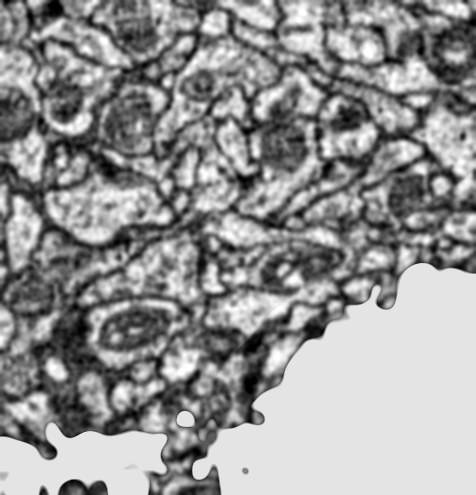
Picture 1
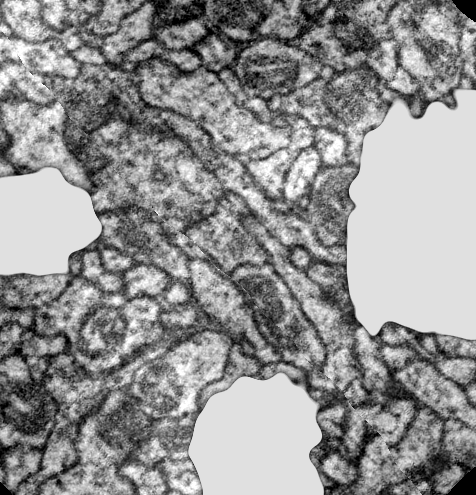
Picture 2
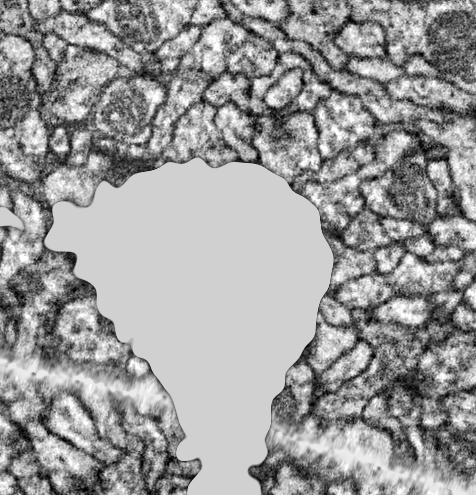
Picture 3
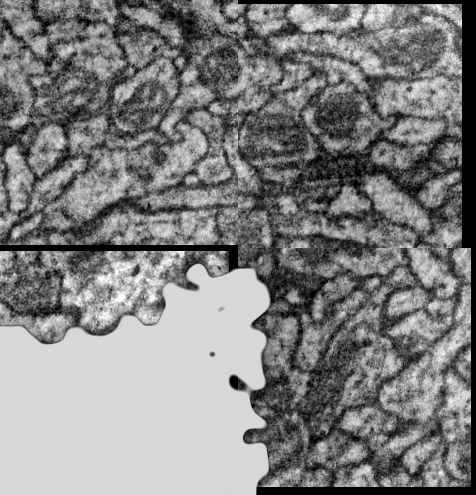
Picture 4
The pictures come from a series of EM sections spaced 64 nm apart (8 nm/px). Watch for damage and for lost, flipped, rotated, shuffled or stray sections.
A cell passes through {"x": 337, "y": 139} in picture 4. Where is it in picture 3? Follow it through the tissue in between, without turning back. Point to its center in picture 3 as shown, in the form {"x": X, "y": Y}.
{"x": 342, "y": 121}

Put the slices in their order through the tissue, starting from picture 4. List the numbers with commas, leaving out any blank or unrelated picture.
4, 2, 1, 3

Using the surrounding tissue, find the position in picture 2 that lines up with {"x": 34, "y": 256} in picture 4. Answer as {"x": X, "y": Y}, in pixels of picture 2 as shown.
{"x": 97, "y": 88}

